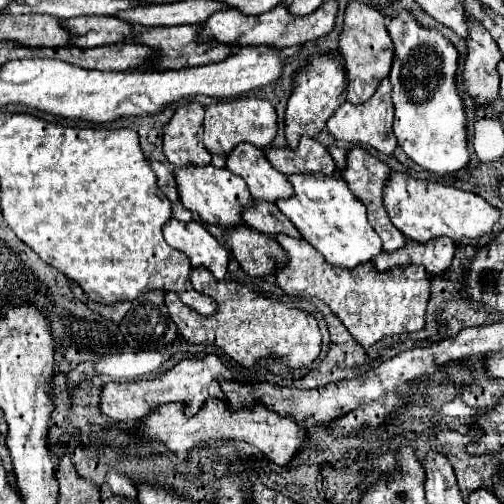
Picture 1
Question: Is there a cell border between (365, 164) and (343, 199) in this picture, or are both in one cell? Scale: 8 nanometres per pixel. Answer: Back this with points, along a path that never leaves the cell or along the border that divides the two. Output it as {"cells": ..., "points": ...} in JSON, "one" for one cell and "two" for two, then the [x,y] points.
{"cells":"two","points":[[340,176],[347,183],[353,196],[365,205],[369,222],[373,225],[375,232],[381,237],[384,251]]}

